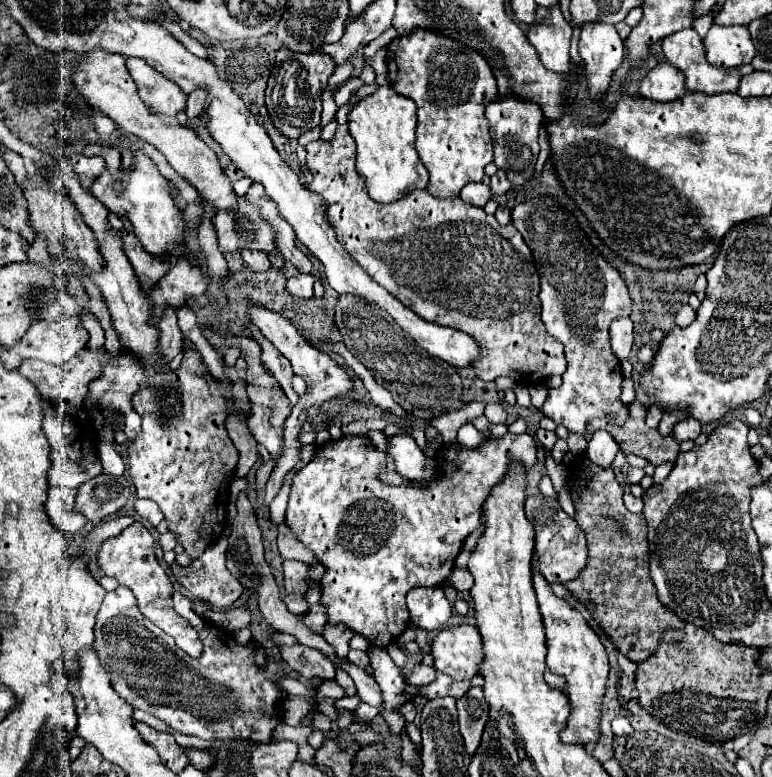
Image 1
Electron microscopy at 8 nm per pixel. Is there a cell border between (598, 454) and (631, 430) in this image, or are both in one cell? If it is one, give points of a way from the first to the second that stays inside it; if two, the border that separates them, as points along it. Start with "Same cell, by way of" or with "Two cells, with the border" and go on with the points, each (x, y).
Two cells, with the border (588, 442), (591, 441), (591, 436), (593, 436), (593, 434), (596, 431), (604, 430), (610, 433), (613, 439), (618, 442), (621, 451)

